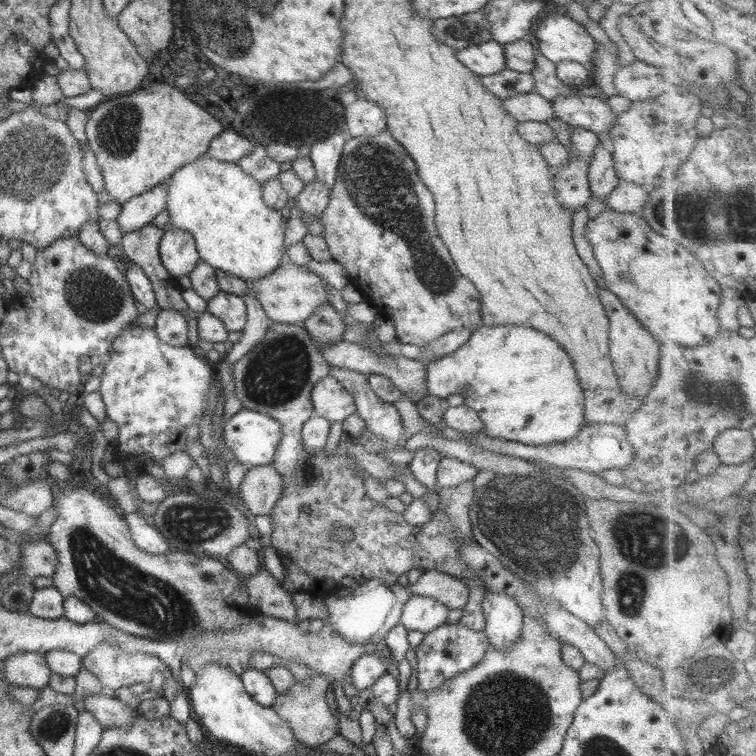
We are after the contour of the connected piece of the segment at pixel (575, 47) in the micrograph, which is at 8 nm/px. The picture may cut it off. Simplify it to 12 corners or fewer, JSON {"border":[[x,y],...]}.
{"border":[[564,12],[534,32],[541,54],[556,64],[593,68],[599,45]]}

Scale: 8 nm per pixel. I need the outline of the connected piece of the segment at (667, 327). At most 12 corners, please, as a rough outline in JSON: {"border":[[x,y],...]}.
{"border":[[608,208],[601,284],[662,344],[726,329],[722,283],[676,237]]}

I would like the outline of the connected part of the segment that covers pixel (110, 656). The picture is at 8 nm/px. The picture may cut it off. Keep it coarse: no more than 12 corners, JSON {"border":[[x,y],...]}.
{"border":[[100,644],[82,660],[103,686],[142,682],[163,694],[170,667],[150,654]]}

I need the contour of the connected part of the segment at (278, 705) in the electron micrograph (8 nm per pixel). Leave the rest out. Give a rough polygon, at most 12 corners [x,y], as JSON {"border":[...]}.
{"border":[[314,676],[277,694],[272,709],[316,750],[336,736],[329,679]]}

